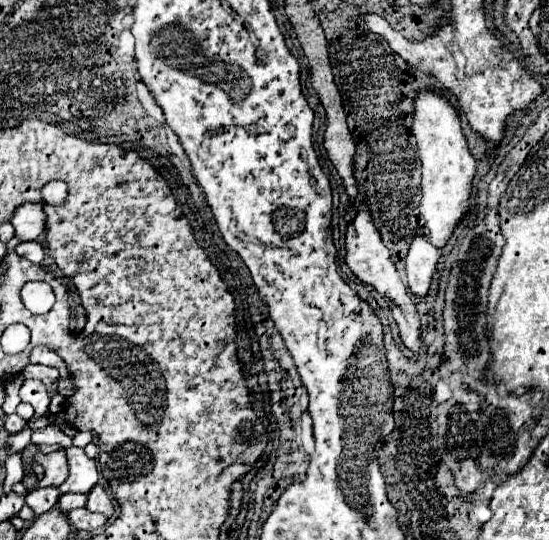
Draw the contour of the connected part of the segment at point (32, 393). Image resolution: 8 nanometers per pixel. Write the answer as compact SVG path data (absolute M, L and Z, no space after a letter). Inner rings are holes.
M24 380L24 384L20 386L20 398L22 402L28 402L34 406L34 416L32 416L32 430L44 428L46 420L44 414L48 412L48 404L50 404L50 396L46 386L40 380Z

